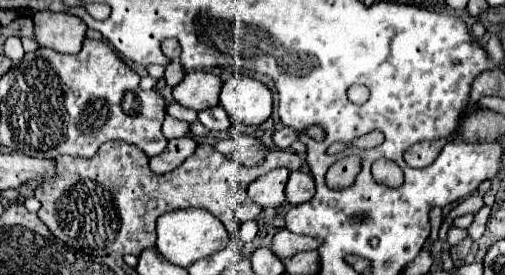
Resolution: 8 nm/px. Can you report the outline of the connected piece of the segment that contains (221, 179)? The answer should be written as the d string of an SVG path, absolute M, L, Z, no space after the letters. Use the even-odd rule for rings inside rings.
M106 142L100 146L98 154L92 158L74 158L74 156L60 156L54 158L56 174L54 178L44 180L42 184L36 186L34 194L42 202L42 208L38 210L38 218L48 226L48 230L68 246L76 250L86 250L90 256L106 256L108 252L112 254L134 254L138 256L142 250L154 246L154 226L156 218L178 210L178 208L206 208L212 212L228 230L230 236L238 236L240 224L246 220L254 220L260 214L260 206L250 202L246 188L248 184L258 178L260 174L266 174L272 168L290 168L298 170L302 166L302 158L290 150L280 150L280 148L270 148L266 158L258 166L242 166L224 154L216 152L210 144L198 144L196 152L182 162L174 172L168 174L154 174L148 166L146 154L138 150L138 146L130 146L128 142Z

